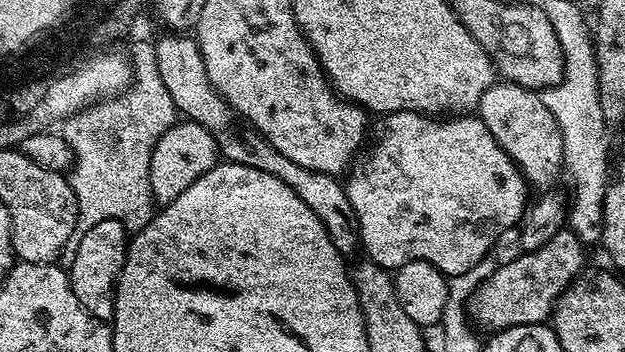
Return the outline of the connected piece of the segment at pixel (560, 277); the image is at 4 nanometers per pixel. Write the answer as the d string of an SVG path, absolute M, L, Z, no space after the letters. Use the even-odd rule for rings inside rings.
M566 228L547 244L522 252L511 264L498 266L497 271L473 293L467 314L488 332L506 330L512 326L539 326L550 321L553 305L564 290L586 269L583 244ZM474 318L474 319L473 319Z

